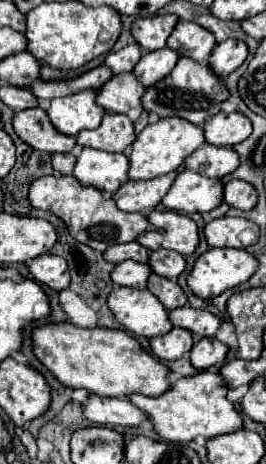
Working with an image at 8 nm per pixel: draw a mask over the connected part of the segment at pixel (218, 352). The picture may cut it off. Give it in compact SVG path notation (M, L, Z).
M201 338L191 348L191 364L197 370L205 370L213 364L223 364L229 348L217 338Z

